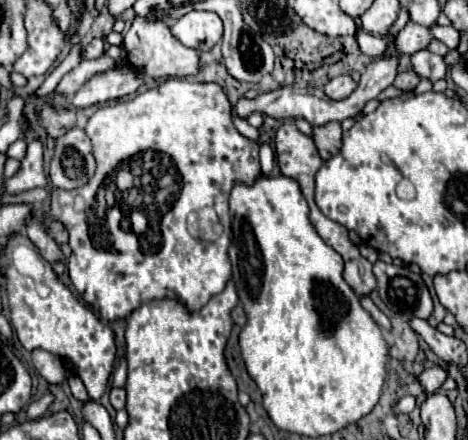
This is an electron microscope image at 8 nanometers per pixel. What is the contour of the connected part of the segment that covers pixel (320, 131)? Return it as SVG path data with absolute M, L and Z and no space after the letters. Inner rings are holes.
M328 122L328 126L314 128L314 142L322 160L330 160L340 152L342 146L342 128L338 122Z

